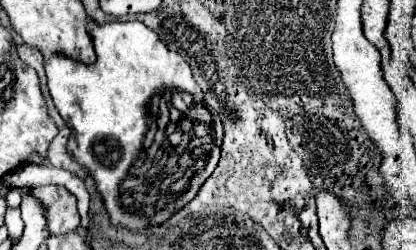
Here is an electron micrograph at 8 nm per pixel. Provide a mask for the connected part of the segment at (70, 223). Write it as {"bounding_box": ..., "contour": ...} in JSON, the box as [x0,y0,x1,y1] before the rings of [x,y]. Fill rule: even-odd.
{"bounding_box":[32,186,80,234],"contour":[[[38,186],[32,188],[32,196],[46,208],[46,220],[50,234],[68,234],[80,226],[80,214],[76,208],[76,196],[64,186]]]}

